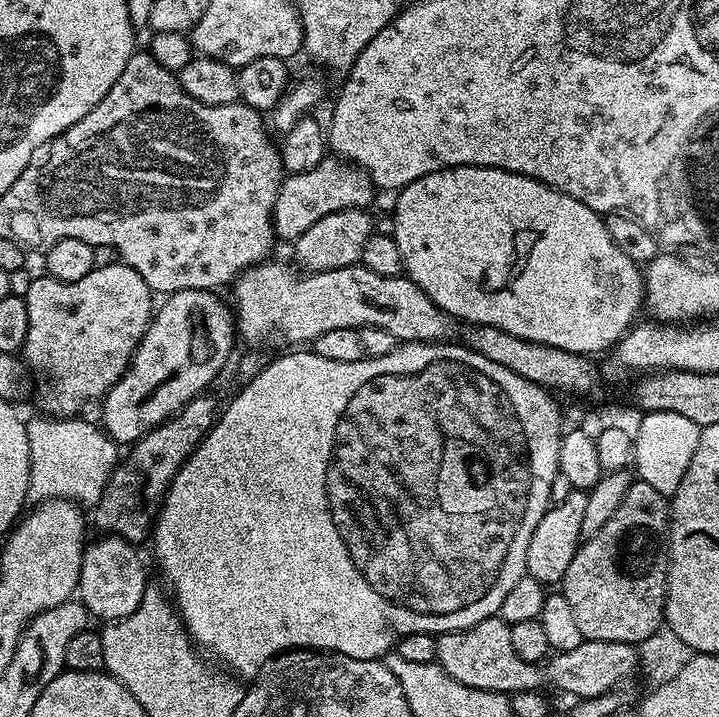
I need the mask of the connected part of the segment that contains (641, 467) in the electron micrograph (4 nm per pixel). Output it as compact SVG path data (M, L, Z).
M650 412L643 417L640 429L634 432L634 472L646 486L654 486L658 494L671 498L682 482L682 474L686 474L686 466L690 466L690 458L694 458L694 450L698 450L698 438L701 427L690 418L682 418L682 414L673 412Z

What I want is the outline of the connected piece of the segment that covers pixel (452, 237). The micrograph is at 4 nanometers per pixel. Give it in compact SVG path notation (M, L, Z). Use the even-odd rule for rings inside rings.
M467 164L466 166L458 166L457 168L443 168L437 172L426 174L414 182L410 182L406 187L399 189L399 191L395 193L395 196L396 213L392 216L392 228L390 227L390 235L398 242L398 250L402 250L404 272L406 273L408 279L414 281L414 283L420 287L420 289L424 291L425 294L427 294L427 296L429 296L430 299L433 300L441 310L443 310L443 312L448 313L449 317L456 319L457 316L460 320L468 320L464 322L467 322L469 325L485 324L486 326L494 326L498 330L506 330L506 334L514 334L523 340L554 346L560 350L583 352L585 354L593 354L592 352L604 352L607 348L608 351L615 349L617 342L619 342L624 335L627 334L629 328L633 327L633 325L637 323L638 317L636 317L636 315L639 314L640 308L642 312L642 305L645 303L644 280L642 277L641 265L634 263L630 258L626 258L626 254L622 254L622 250L618 250L618 246L614 242L614 238L610 238L610 230L608 229L605 217L601 215L601 213L594 211L594 209L590 206L586 206L582 202L578 202L574 198L570 198L570 194L559 192L557 188L546 186L542 182L538 182L529 176L514 174L513 172L502 170L501 168L480 168L477 164Z

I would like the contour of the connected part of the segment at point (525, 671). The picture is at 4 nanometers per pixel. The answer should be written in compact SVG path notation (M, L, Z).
M494 615L457 632L442 632L436 636L436 659L450 678L478 690L511 694L522 690L537 690L546 680L545 673L535 664L522 662L510 643L511 624Z

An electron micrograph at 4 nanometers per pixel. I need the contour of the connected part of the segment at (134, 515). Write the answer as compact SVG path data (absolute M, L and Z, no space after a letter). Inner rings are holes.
M201 394L186 402L169 420L144 433L135 444L127 449L128 457L121 459L106 486L102 498L94 505L96 524L104 534L121 536L131 544L139 545L140 540L147 541L152 535L152 525L156 513L160 511L168 487L178 470L189 456L204 441L204 436L218 419L218 407L212 394Z

